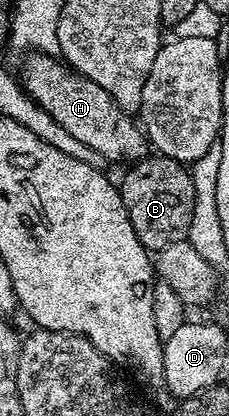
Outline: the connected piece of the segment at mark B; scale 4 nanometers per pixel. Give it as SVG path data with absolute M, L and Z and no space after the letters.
M165 155L146 157L131 168L124 180L119 180L120 196L130 213L130 225L138 233L138 241L150 253L159 253L168 245L185 242L194 213L194 184L185 164L167 159Z

